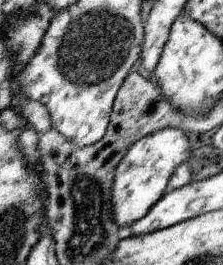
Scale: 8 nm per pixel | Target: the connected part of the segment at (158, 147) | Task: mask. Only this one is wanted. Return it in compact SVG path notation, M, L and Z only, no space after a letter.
M172 127L153 132L135 142L117 166L112 186L113 219L123 233L130 225L144 218L161 200L168 192L169 180L174 169L180 163L187 162L191 152L188 151L188 138L185 132Z

